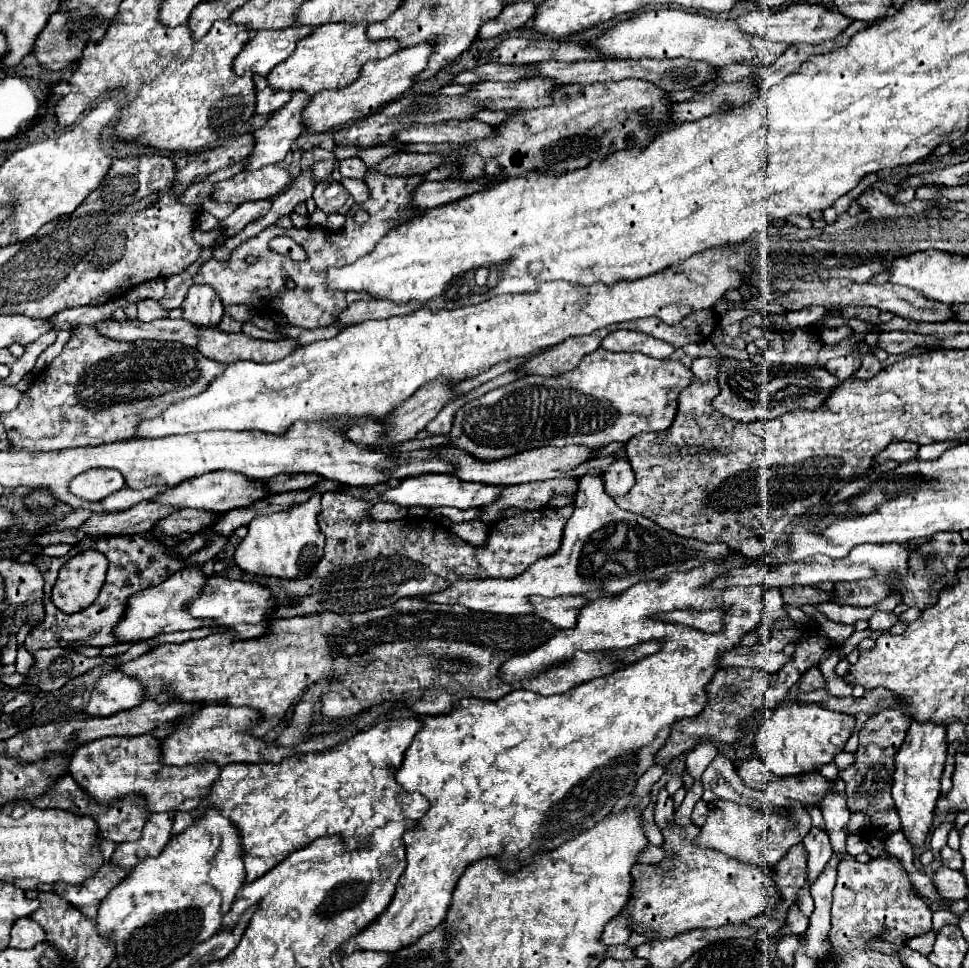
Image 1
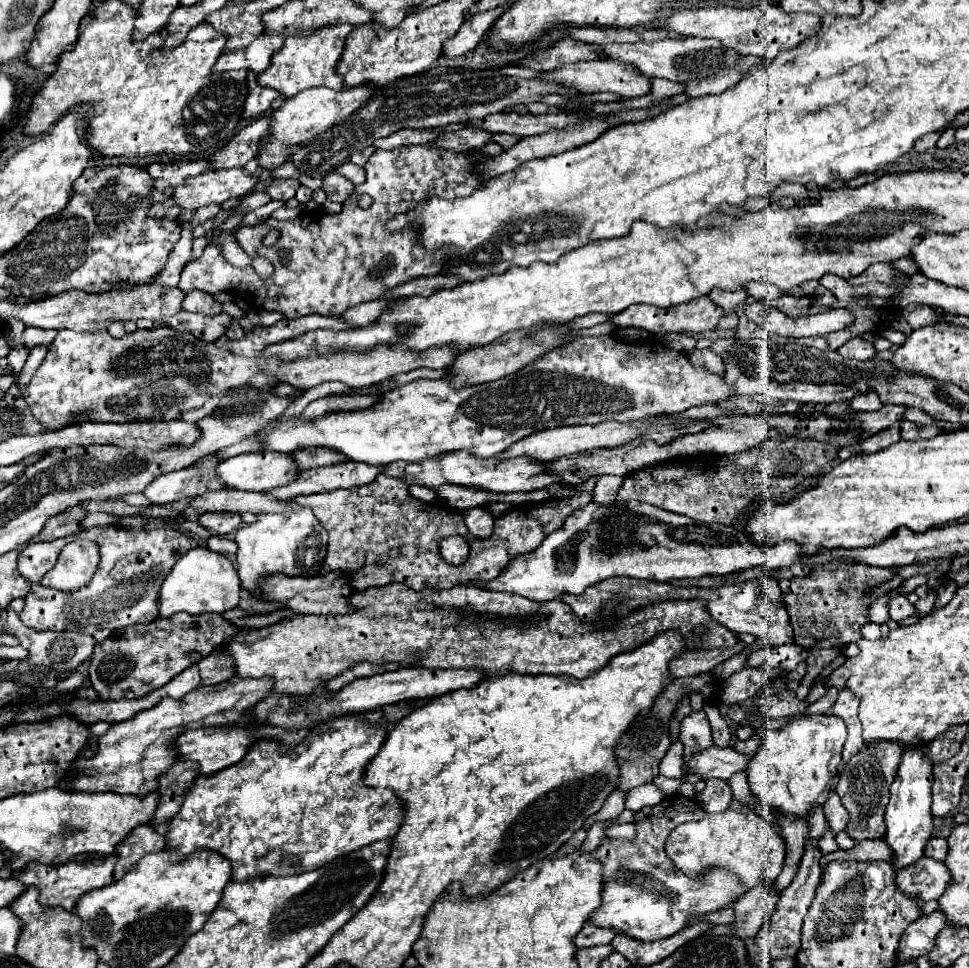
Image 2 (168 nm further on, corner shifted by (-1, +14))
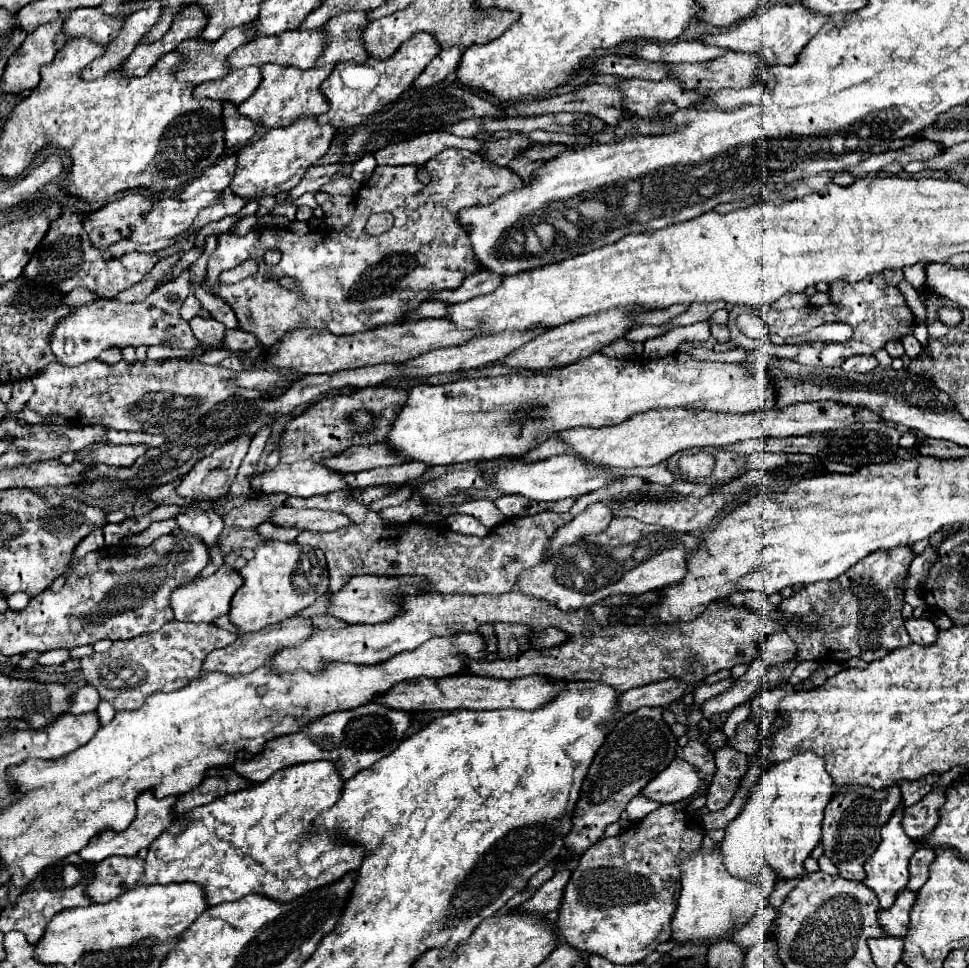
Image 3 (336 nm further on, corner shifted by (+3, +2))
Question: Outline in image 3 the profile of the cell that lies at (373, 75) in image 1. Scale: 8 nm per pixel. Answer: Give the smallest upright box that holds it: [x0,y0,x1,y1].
[230,116,336,198]

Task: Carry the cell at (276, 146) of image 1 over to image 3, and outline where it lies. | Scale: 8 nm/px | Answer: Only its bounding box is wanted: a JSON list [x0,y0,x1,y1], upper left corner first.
[180,154,236,198]

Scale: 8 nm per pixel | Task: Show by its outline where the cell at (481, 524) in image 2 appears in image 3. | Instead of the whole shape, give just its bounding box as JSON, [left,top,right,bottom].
[446,514,488,538]

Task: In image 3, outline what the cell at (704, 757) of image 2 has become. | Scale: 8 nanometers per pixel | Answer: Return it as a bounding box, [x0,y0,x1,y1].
[642,758,708,804]

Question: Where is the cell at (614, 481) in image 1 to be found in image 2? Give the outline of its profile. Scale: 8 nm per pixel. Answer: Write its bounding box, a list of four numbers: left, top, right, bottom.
[594,476,624,504]

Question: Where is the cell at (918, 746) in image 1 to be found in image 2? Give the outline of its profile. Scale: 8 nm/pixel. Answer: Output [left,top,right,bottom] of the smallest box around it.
[884,748,932,870]

